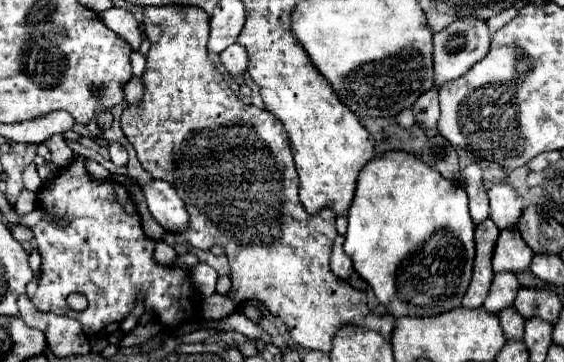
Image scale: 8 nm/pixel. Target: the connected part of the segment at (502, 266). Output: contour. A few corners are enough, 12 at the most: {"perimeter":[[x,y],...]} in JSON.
{"perimeter":[[519,230],[495,244],[493,272],[529,272],[531,248]]}

